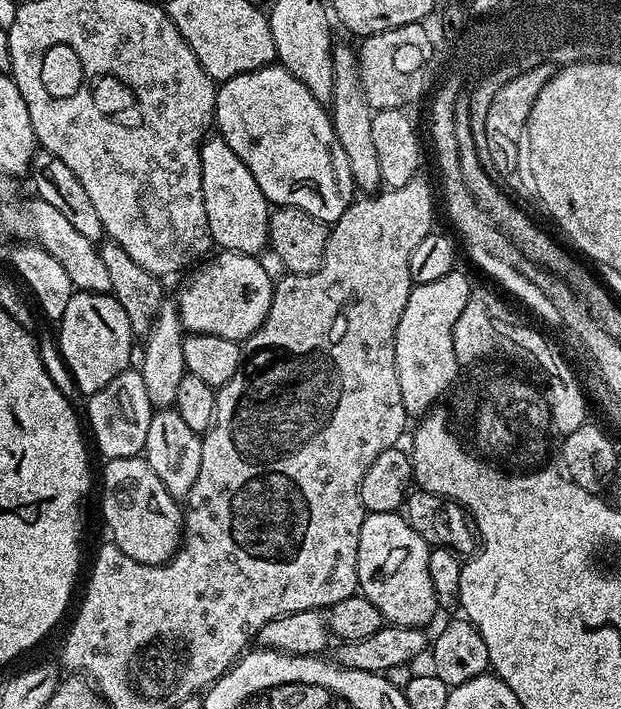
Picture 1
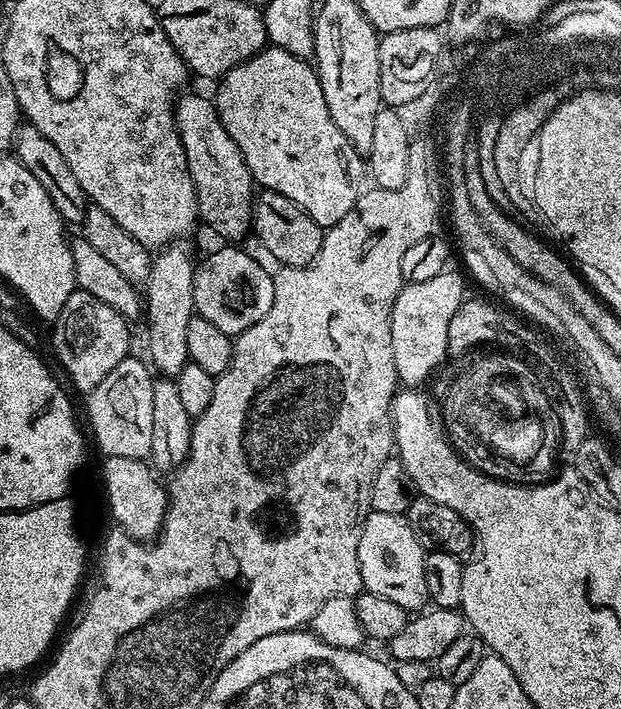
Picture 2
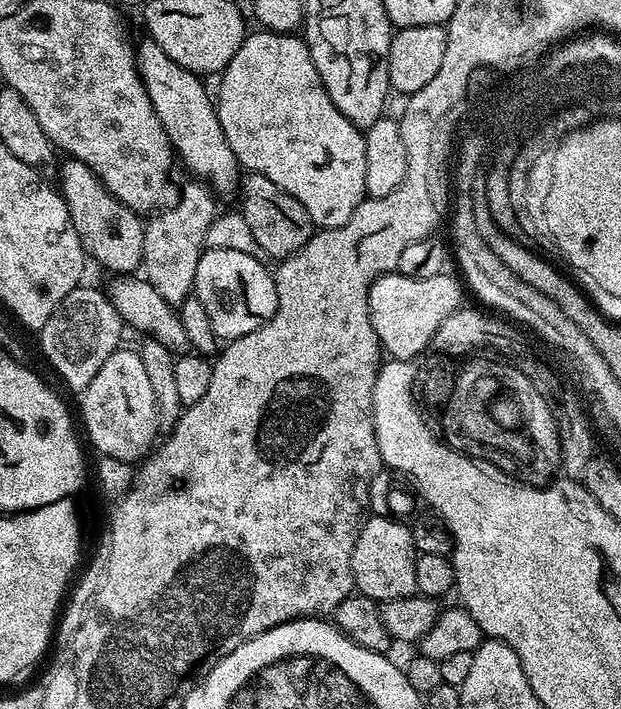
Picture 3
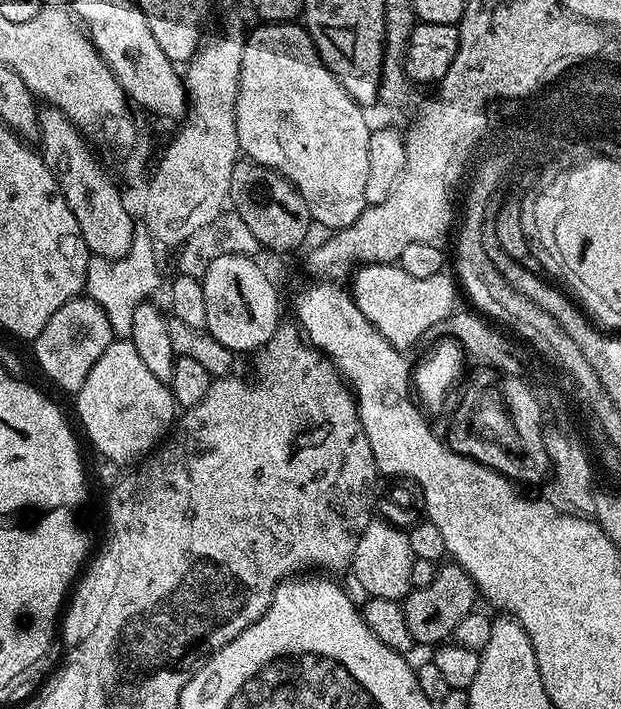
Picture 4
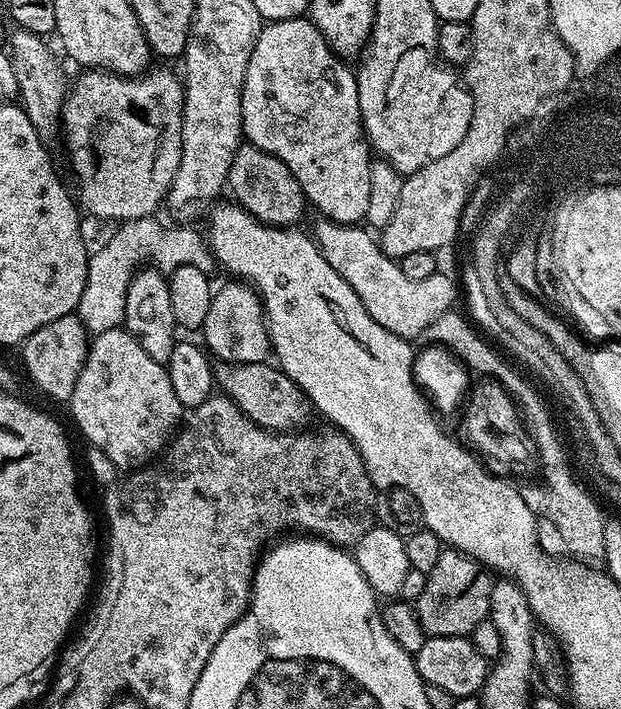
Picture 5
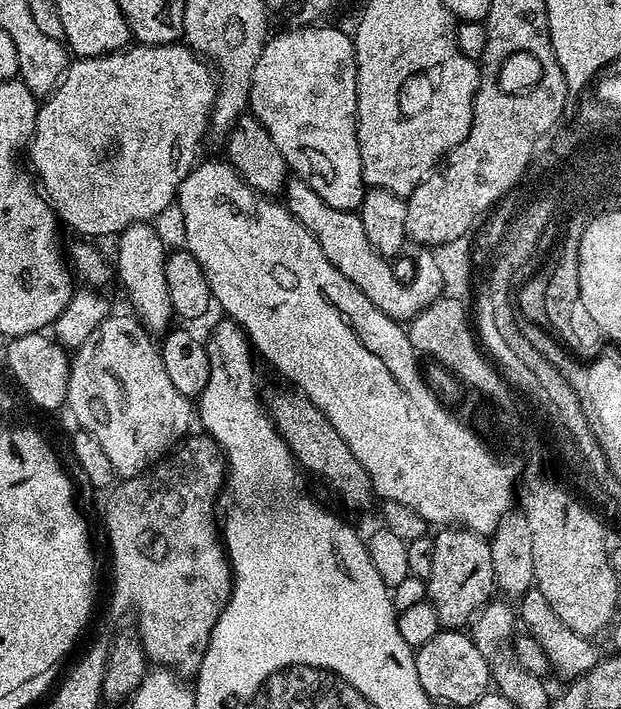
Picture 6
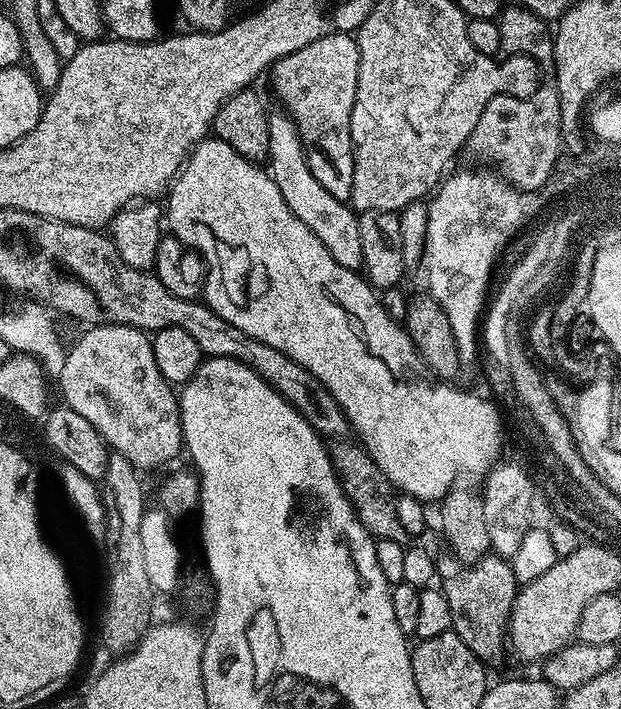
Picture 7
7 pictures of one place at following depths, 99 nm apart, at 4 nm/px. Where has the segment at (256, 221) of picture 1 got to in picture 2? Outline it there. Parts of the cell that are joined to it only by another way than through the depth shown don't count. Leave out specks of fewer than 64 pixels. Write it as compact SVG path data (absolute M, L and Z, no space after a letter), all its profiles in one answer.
M181 95L174 105L176 129L186 150L186 162L196 191L196 211L221 236L224 242L240 242L253 231L252 206L254 181L242 150L226 134L215 103L204 96Z

